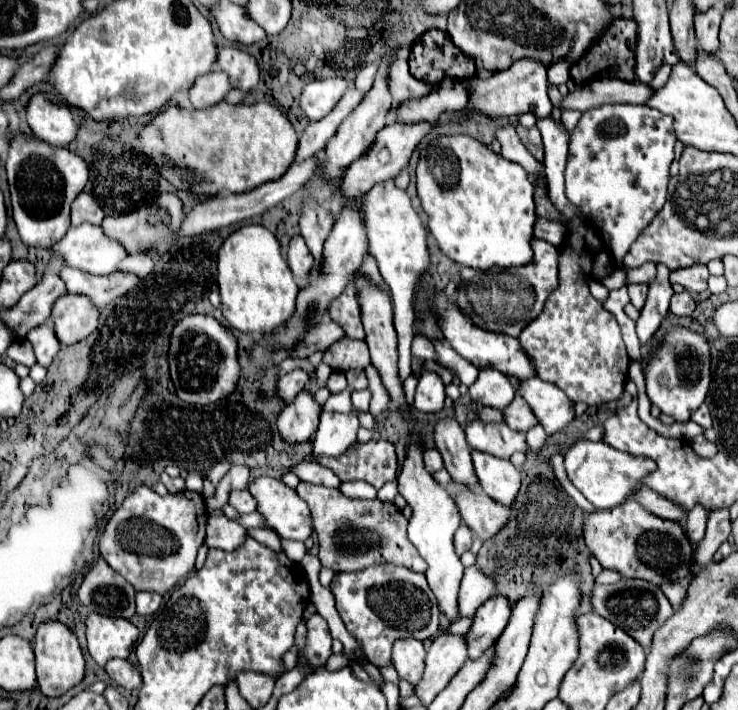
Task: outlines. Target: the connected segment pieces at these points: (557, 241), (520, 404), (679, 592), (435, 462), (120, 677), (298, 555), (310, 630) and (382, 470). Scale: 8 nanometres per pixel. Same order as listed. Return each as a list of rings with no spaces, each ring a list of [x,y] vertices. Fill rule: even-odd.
[[[537,219],[534,227],[534,235],[537,239],[542,239],[548,241],[552,245],[559,246],[563,243],[567,236],[567,230],[558,222],[551,221],[548,219],[541,219],[541,229],[537,228]]]
[[[517,395],[517,397],[511,401],[511,405],[509,405],[507,409],[503,409],[501,413],[503,413],[505,423],[507,423],[511,429],[527,431],[527,429],[531,429],[533,425],[537,425],[535,415],[531,413],[531,409],[529,409],[529,405],[525,403],[525,399],[519,397],[519,395]]]
[[[667,583],[667,585],[663,585],[663,591],[665,591],[667,599],[671,601],[673,611],[679,611],[681,605],[683,605],[683,599],[687,595],[687,589],[683,585],[679,585],[679,583]]]
[[[427,449],[425,451],[425,467],[429,473],[435,473],[439,469],[443,469],[443,459],[441,453],[437,449]]]
[[[111,659],[105,665],[105,671],[117,685],[121,685],[125,689],[137,689],[141,685],[139,671],[125,659]]]
[[[283,541],[283,551],[287,553],[287,557],[291,557],[291,561],[301,561],[307,553],[305,543],[297,543],[297,541]]]
[[[315,613],[307,619],[307,649],[305,649],[307,661],[319,669],[327,663],[331,655],[331,633],[327,627],[327,621]]]
[[[383,439],[355,443],[339,459],[319,459],[321,465],[333,469],[341,481],[365,481],[375,489],[397,479],[395,447]]]

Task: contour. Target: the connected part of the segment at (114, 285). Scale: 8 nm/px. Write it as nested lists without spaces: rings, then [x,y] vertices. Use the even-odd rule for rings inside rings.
[[[71,267],[61,269],[61,277],[69,293],[87,295],[97,307],[109,305],[111,299],[125,295],[127,291],[135,289],[141,281],[139,277],[127,271],[115,271],[111,275],[93,275],[93,273],[71,269]]]

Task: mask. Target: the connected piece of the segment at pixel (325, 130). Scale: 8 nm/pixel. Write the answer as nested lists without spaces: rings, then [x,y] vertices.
[[[349,89],[327,117],[323,117],[319,121],[311,121],[307,125],[307,129],[299,137],[297,159],[309,159],[309,157],[317,155],[319,151],[323,151],[325,145],[327,145],[327,141],[329,141],[329,137],[337,131],[337,127],[341,125],[341,121],[353,111],[353,107],[361,99],[363,99],[363,93],[359,93],[355,89]]]

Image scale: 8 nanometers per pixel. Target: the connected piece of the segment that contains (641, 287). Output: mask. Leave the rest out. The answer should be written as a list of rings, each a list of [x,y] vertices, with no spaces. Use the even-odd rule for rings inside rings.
[[[631,283],[627,285],[629,287],[629,297],[631,297],[631,303],[641,309],[645,305],[645,299],[647,299],[647,283]]]

